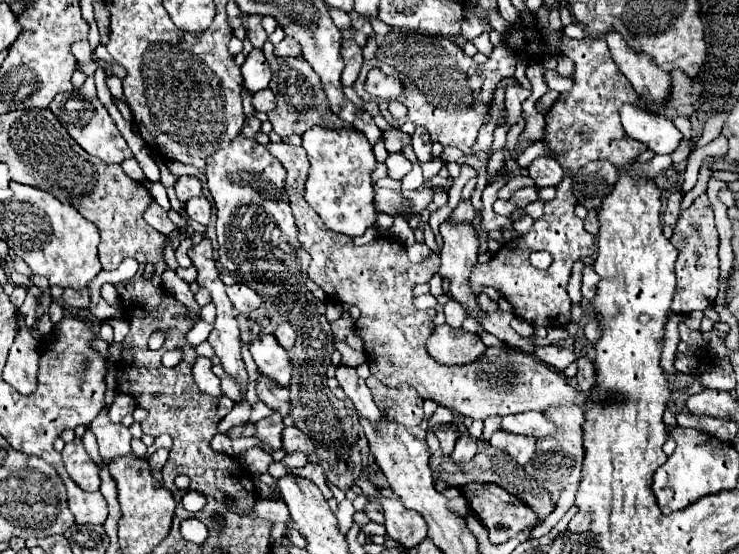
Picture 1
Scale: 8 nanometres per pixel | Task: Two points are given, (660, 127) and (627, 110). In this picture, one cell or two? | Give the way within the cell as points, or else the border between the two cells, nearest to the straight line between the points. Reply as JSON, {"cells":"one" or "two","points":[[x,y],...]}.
{"cells":"one","points":[[643,120]]}

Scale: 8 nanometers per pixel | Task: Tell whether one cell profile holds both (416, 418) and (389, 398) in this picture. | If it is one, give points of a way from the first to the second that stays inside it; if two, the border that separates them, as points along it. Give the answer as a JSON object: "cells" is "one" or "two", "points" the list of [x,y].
{"cells":"one","points":[[415,420]]}

